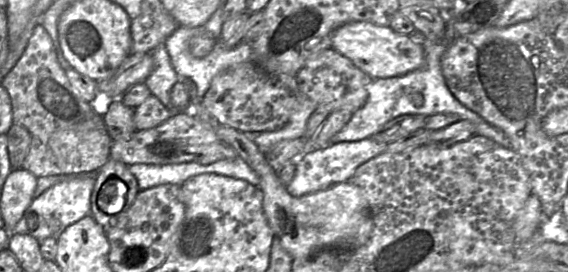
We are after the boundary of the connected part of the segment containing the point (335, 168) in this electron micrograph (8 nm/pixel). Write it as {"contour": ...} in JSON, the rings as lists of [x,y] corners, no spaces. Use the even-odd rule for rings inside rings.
{"contour":[[[370,137],[352,142],[339,142],[323,149],[305,152],[295,160],[295,175],[286,186],[286,190],[291,196],[301,197],[348,181],[361,164],[376,157],[384,150],[384,144]]]}

